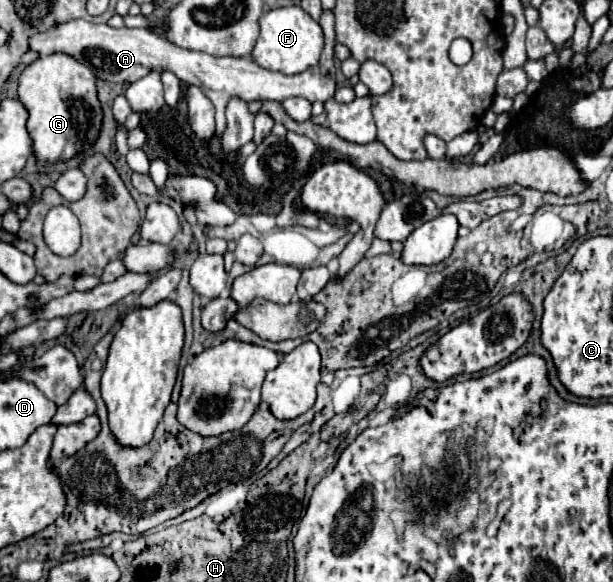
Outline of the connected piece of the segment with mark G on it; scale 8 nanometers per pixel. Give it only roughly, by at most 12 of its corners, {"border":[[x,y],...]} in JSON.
{"border":[[70,54],[28,64],[18,98],[40,160],[98,138],[94,74]]}

